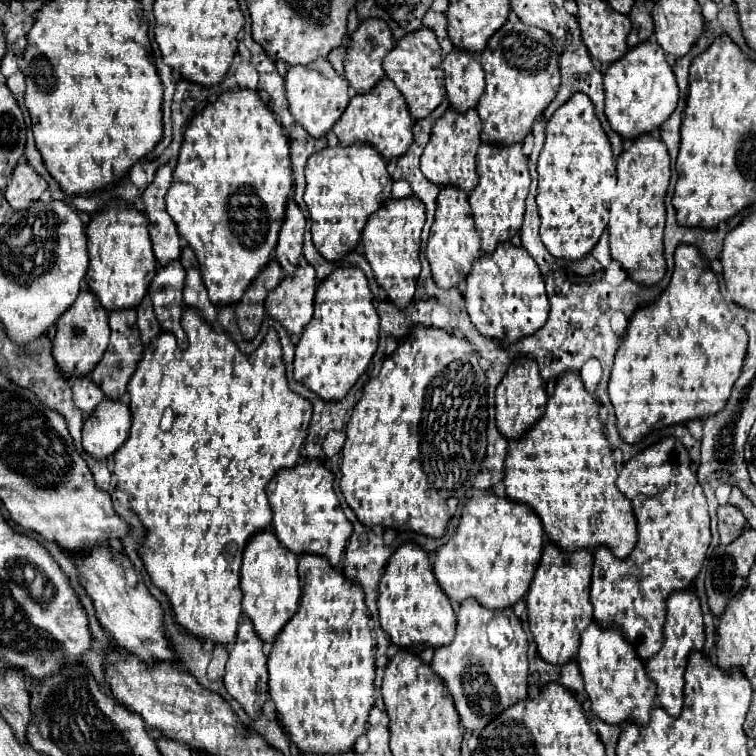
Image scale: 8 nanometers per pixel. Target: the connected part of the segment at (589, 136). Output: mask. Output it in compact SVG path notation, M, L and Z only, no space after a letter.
M573 94L561 108L555 110L553 118L549 120L547 124L547 130L545 130L545 144L543 144L543 150L541 150L541 156L539 156L539 162L537 162L537 170L539 170L539 190L537 190L537 206L539 206L539 216L541 216L541 240L545 244L545 248L555 256L555 258L565 258L565 260L579 260L583 256L587 256L591 252L591 248L599 242L599 236L603 234L605 230L609 231L609 220L611 220L611 204L615 200L615 192L617 192L617 158L614 157L611 152L611 144L609 144L609 138L605 134L605 130L601 128L601 122L597 120L595 116L595 110L593 110L593 104L589 102L589 96L587 94Z

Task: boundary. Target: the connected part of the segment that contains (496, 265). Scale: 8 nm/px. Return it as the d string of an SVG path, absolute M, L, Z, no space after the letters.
M501 242L493 254L481 254L473 262L473 270L465 280L467 312L483 336L515 342L517 338L537 332L545 324L549 312L545 282L539 266L523 246Z

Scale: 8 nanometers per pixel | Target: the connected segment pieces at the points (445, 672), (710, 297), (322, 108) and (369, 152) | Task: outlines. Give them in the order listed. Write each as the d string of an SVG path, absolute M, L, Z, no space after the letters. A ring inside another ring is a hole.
M475 598L463 600L457 612L457 630L453 642L435 648L431 660L433 672L445 680L453 696L463 728L471 732L481 732L497 714L501 714L501 710L527 698L527 636L523 632L521 620L515 618L511 608L501 612L511 618L515 638L507 648L495 648L489 644L485 632L487 622L495 614L497 612L481 606Z
M677 246L675 250L675 270L673 270L673 278L669 282L669 286L665 288L665 292L655 300L655 302L649 302L641 308L635 310L635 314L629 318L629 326L627 326L627 334L621 338L621 344L617 348L617 354L615 354L615 360L613 360L613 370L611 370L611 378L609 378L609 398L615 406L615 416L617 416L617 430L621 434L621 438L629 444L641 440L653 426L669 426L669 424L681 424L681 422L687 422L687 420L693 420L693 418L707 418L709 414L717 414L717 410L721 410L731 394L731 388L733 388L733 382L739 378L741 374L741 366L743 366L743 358L747 354L747 334L745 334L745 328L731 316L729 312L729 306L725 304L725 300L721 298L721 292L719 292L719 280L715 276L715 272L709 268L709 264L705 262L705 258L699 254L699 250L695 246ZM671 320L677 320L679 322L679 336L673 338L669 336L667 332L667 322Z
M317 58L305 66L289 66L285 74L285 96L293 118L315 138L325 136L341 118L349 104L349 82L335 72L327 58Z
M337 144L311 154L305 166L305 176L307 188L303 198L313 222L313 242L325 258L337 260L341 254L345 254L345 250L353 250L361 238L367 218L389 198L391 188L381 184L381 178L391 178L387 172L387 162L371 144Z

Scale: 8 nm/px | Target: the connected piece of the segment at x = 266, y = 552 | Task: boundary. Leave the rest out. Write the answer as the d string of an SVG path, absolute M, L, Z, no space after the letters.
M261 530L249 538L243 550L241 590L243 590L243 614L253 622L263 642L273 642L279 630L297 612L301 594L297 578L297 556L291 550L287 550L273 532Z

